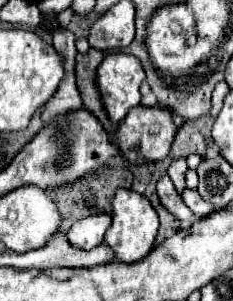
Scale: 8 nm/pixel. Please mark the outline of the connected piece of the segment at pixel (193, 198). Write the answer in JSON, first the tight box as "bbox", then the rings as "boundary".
{"bbox":[182,189,214,217],"boundary":[[[186,189],[186,191],[182,193],[182,199],[184,199],[184,203],[190,207],[190,211],[192,211],[196,217],[206,217],[206,215],[210,215],[210,213],[214,211],[214,207],[212,207],[210,203],[206,203],[206,201],[198,195],[196,189]]]}

